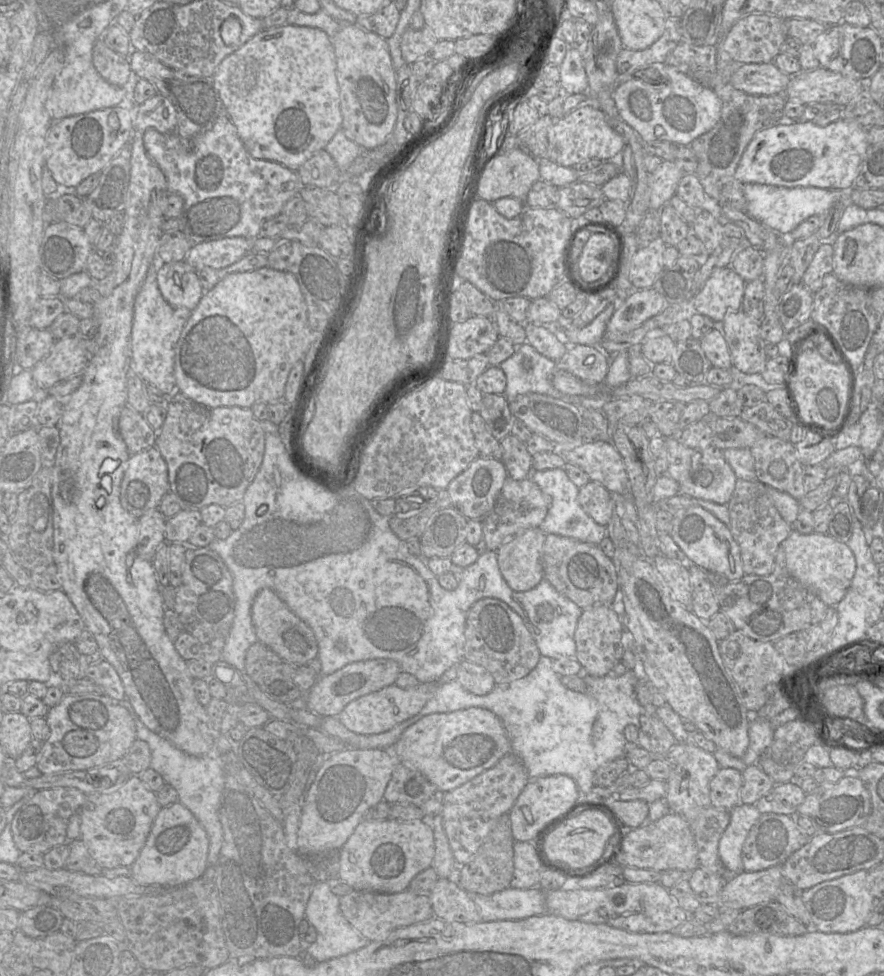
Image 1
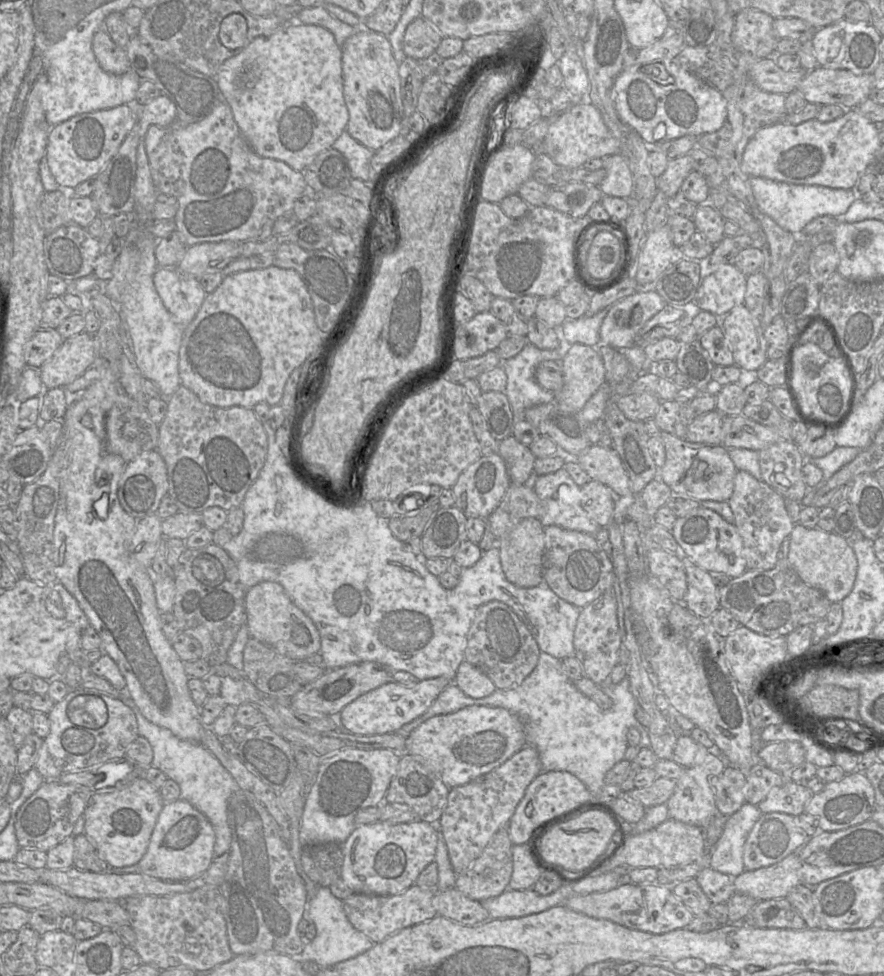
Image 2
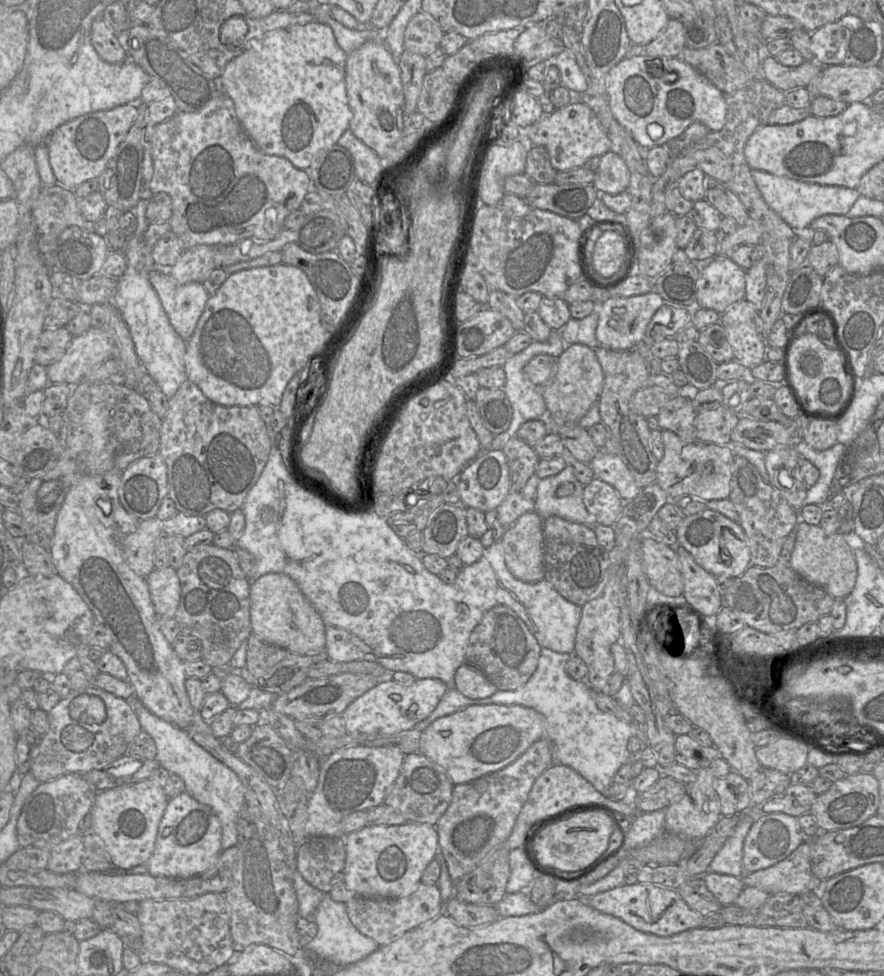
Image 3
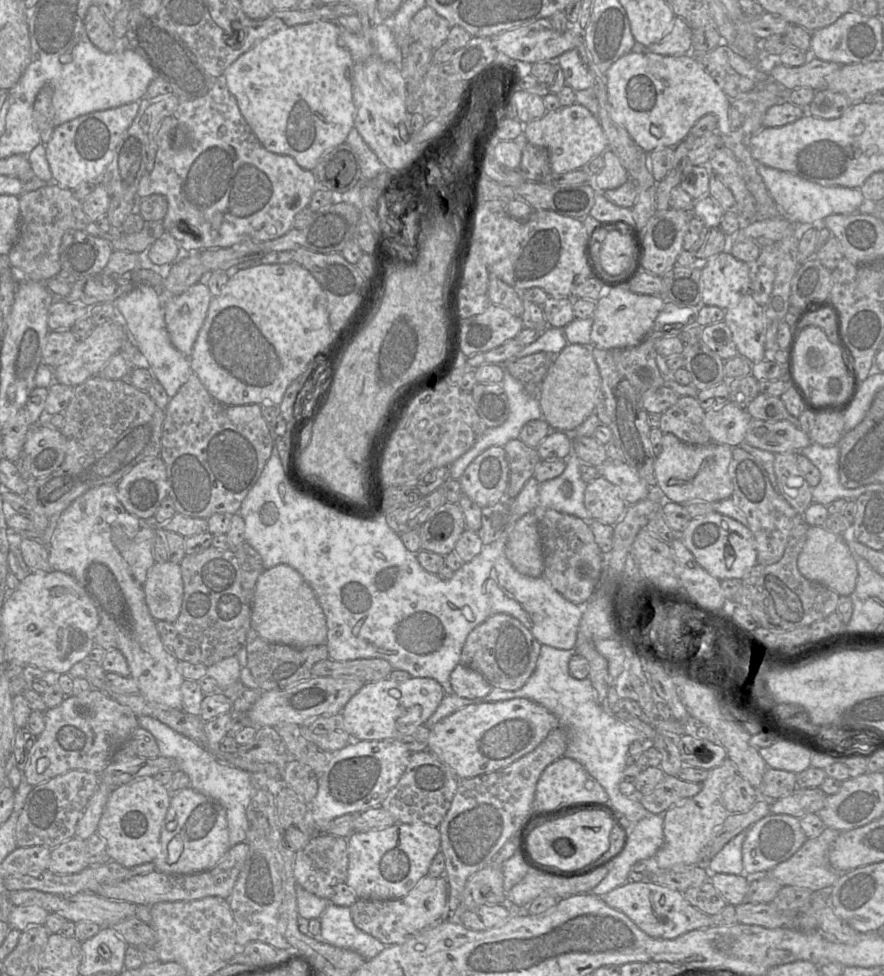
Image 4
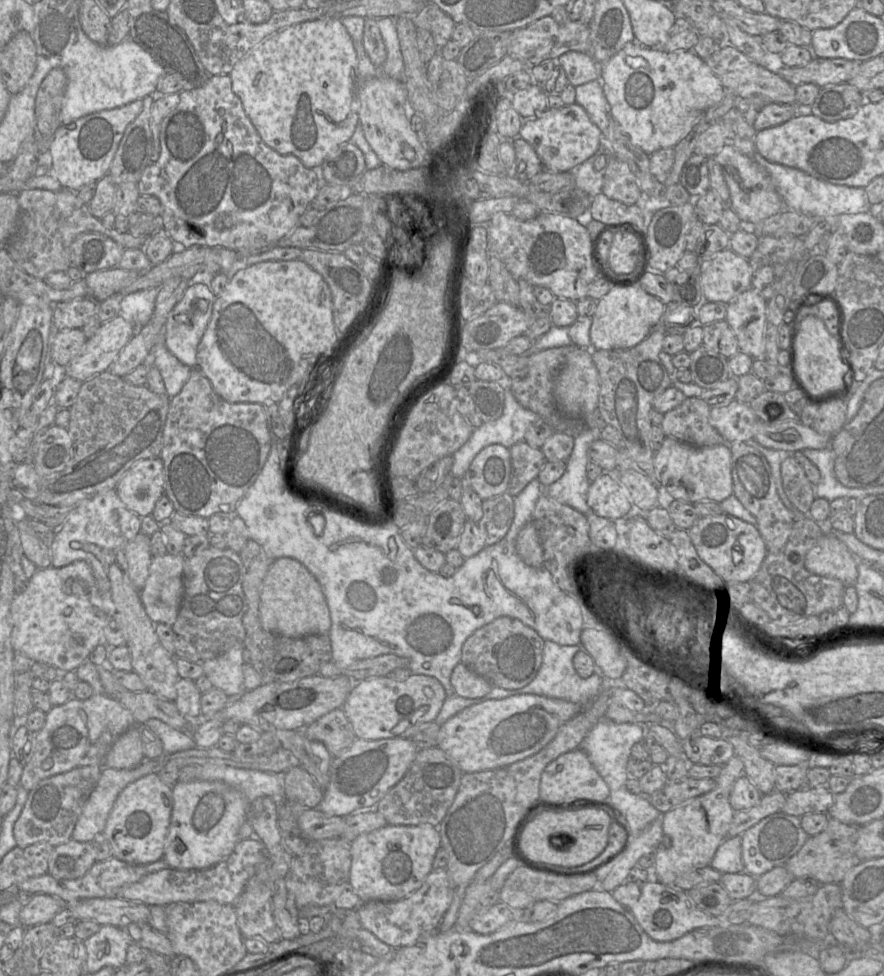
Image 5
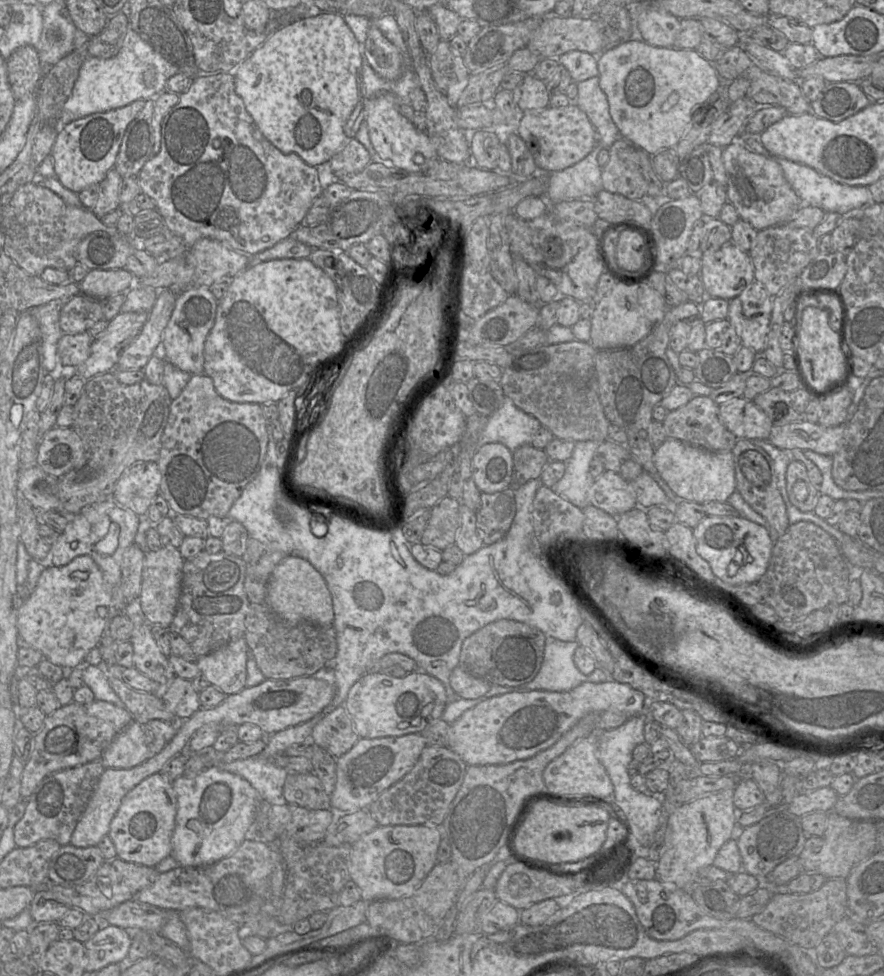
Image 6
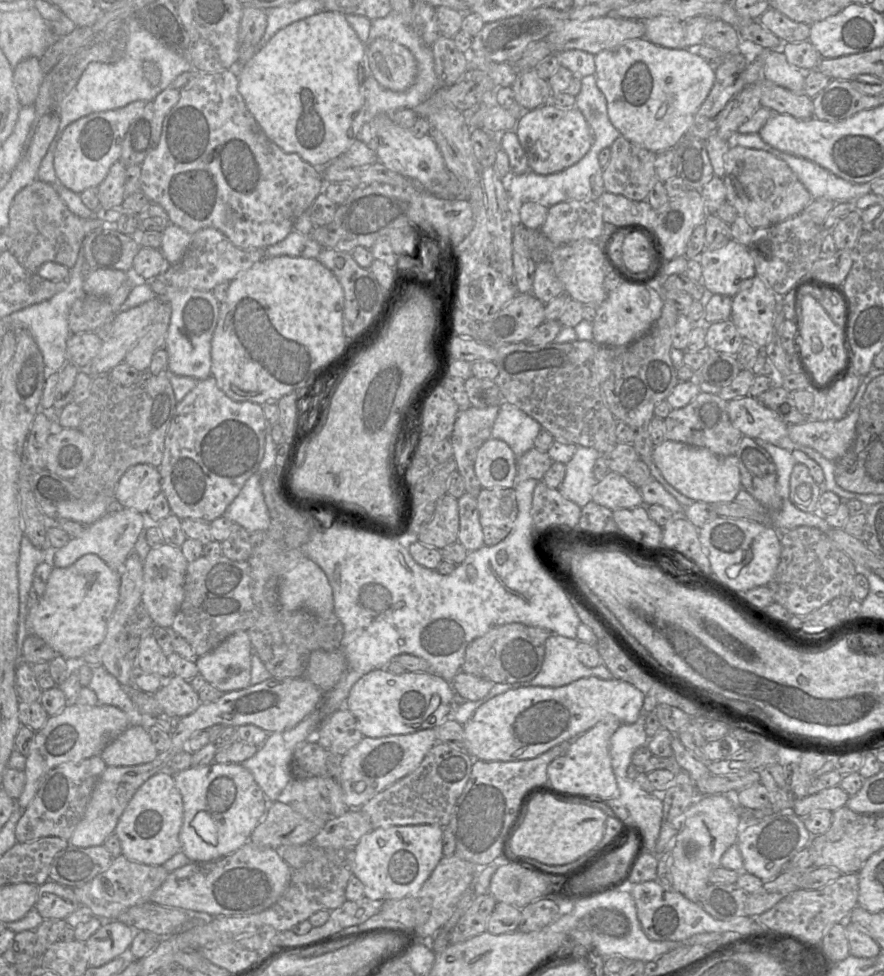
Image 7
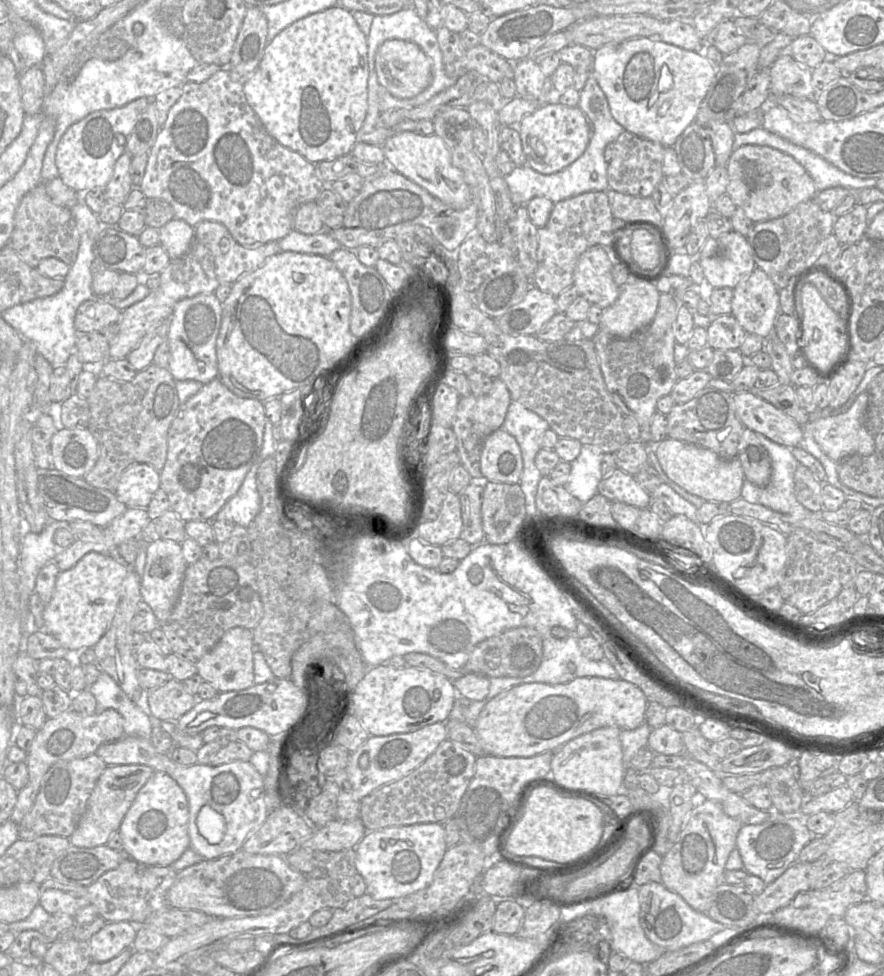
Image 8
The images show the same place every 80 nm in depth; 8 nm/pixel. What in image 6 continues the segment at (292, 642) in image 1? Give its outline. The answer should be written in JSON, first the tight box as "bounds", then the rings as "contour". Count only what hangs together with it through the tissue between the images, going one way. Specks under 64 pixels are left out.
{"bounds":[267,556,334,626],"contour":[[[286,556],[272,571],[267,584],[267,604],[286,623],[312,622],[331,626],[334,619],[332,597],[323,576],[306,559]]]}

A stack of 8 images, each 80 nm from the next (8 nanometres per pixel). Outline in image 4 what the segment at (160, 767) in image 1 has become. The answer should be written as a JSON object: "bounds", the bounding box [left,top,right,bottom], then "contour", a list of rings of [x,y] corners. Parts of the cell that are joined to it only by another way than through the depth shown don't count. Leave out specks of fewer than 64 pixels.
{"bounds":[138,716,254,847],"contour":[[[140,716],[138,717],[138,724],[154,736],[160,756],[173,758],[177,762],[178,770],[188,775],[190,786],[194,790],[217,800],[225,808],[230,847],[244,842],[246,833],[250,828],[246,809],[250,799],[254,795],[250,773],[219,762],[209,751],[157,719],[150,716]]]}

